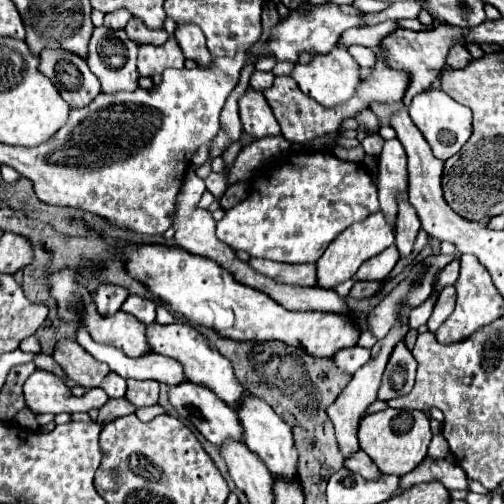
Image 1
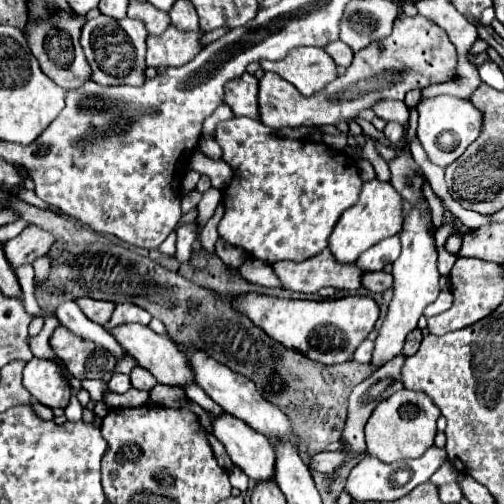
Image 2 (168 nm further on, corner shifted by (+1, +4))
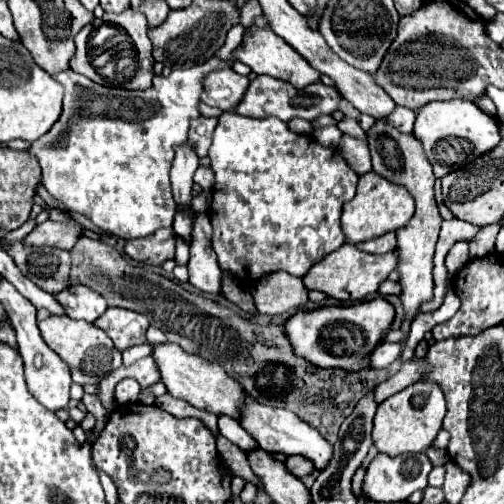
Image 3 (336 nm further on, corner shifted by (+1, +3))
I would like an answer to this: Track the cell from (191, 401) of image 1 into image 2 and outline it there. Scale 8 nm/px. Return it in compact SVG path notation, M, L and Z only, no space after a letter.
M208 413L214 437L226 447L232 463L240 467L250 479L264 481L274 475L274 447L272 443L246 427L234 415Z

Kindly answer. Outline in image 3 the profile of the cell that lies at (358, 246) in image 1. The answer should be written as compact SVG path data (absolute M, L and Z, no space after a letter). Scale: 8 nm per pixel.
M372 170L360 176L358 192L354 200L344 204L342 230L344 230L346 242L358 244L358 242L366 242L366 240L384 236L386 232L402 228L404 224L410 222L412 214L414 214L414 198L410 196L410 192L398 184L392 184L390 180L386 180L384 176Z

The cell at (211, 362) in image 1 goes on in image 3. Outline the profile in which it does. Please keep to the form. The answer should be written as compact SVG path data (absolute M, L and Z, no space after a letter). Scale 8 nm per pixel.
M246 398L246 402L242 404L242 418L240 418L242 428L258 442L258 446L264 452L282 452L282 454L300 454L304 458L308 458L314 468L320 472L322 468L326 468L334 456L334 446L310 424L302 422L294 412L284 410L284 408L272 408L272 406L264 406L260 402L256 402L254 398Z

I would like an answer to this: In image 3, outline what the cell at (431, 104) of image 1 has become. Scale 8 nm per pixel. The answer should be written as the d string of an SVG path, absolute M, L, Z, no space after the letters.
M446 100L426 104L418 110L414 122L414 136L422 142L436 178L442 178L454 172L456 168L474 162L478 156L494 150L494 146L498 146L502 138L498 120L494 116L488 116L468 100Z

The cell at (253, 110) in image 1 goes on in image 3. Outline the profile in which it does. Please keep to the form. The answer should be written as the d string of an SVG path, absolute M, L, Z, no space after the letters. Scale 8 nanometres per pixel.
M222 68L220 72L210 72L204 80L202 102L208 106L216 106L220 110L232 110L242 100L248 90L250 80L246 76L236 74L232 68Z

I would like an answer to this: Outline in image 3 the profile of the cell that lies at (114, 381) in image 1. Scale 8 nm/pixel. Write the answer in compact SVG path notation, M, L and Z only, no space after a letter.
M124 378L116 386L116 400L120 404L130 404L138 400L138 394L142 392L142 386L134 378Z

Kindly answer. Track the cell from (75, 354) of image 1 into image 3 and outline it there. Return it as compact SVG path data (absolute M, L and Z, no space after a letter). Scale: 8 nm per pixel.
M48 316L46 320L38 322L40 334L44 338L44 342L56 352L60 354L60 358L70 366L72 372L72 380L80 386L84 384L98 384L104 376L108 376L112 370L122 366L122 354L114 348L112 340L106 336L106 332L102 332L100 328L96 328L90 322L84 320L72 320L68 316Z

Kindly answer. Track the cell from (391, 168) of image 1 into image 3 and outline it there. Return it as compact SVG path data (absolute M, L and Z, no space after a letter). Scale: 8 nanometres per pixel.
M396 106L396 110L390 114L388 122L390 122L394 128L398 128L400 132L412 132L414 118L416 118L414 110L410 110L410 108L402 108L402 106Z

